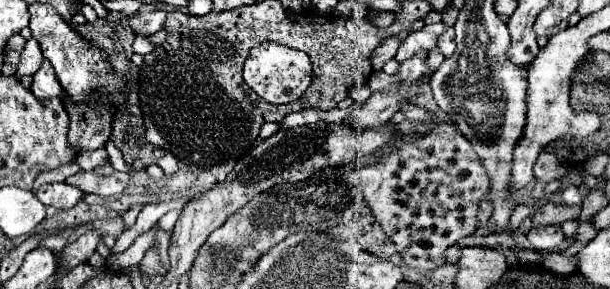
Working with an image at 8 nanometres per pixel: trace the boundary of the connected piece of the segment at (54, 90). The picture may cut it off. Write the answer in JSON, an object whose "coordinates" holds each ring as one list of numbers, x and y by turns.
{"coordinates":[[43,60,41,68,35,72,33,82,31,82,31,92,37,98,41,98,41,100,47,100,47,98,63,94,61,86,59,86,59,80,55,78,55,72,51,70,51,66,49,66,47,60]]}

